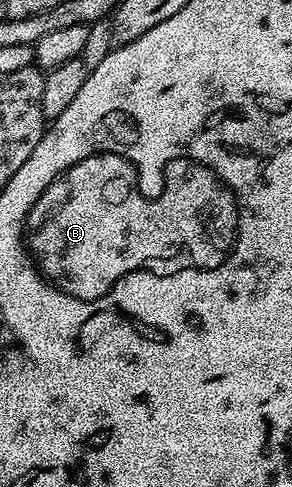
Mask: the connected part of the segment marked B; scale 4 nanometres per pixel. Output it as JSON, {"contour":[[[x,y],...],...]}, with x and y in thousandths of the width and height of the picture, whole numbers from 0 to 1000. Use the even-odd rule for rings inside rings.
{"contour":[[[318,306],[318,314],[291,314],[291,322],[264,322],[264,331],[236,331],[223,347],[195,347],[195,355],[154,372],[154,388],[113,405],[113,421],[99,421],[86,446],[72,446],[58,495],[72,495],[72,520],[86,520],[99,552],[127,561],[127,577],[140,577],[154,593],[182,593],[182,602],[209,602],[209,610],[236,610],[236,618],[277,618],[277,626],[332,626],[332,618],[387,610],[387,593],[401,593],[428,569],[469,569],[469,561],[483,561],[483,569],[538,569],[538,577],[565,577],[565,569],[620,569],[620,561],[743,561],[743,552],[771,552],[771,544],[812,528],[812,503],[825,503],[825,454],[839,454],[839,421],[825,421],[825,396],[798,388],[798,372],[757,363],[716,331],[688,331],[688,322],[661,322],[661,314],[592,314],[592,322],[565,322],[565,331],[551,331],[551,388],[538,388],[538,396],[497,396],[497,388],[483,388],[483,339],[469,339],[455,322],[401,314],[401,306]]]}

